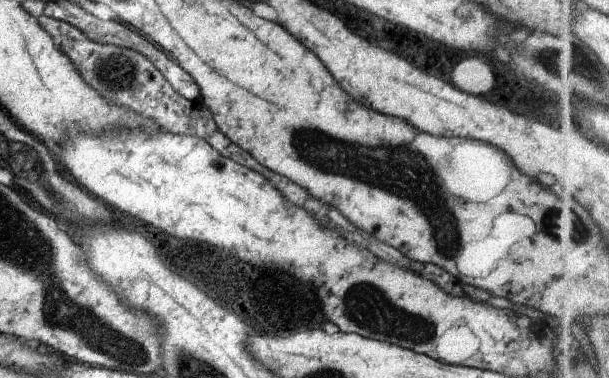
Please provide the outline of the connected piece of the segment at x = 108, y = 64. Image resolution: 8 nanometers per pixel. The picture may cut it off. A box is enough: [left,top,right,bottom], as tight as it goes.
[39,16,218,140]

